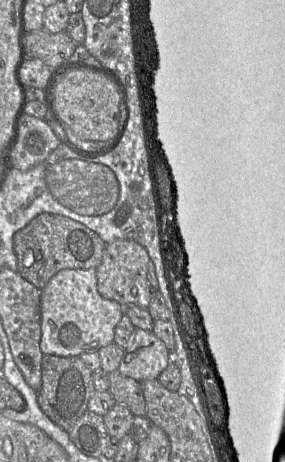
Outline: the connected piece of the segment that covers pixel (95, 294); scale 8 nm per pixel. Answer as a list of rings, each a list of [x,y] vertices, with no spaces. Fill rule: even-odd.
[[[64,269],[59,271],[41,290],[41,341],[44,355],[79,357],[85,353],[97,352],[114,343],[115,328],[124,316],[124,307],[104,299],[97,289],[96,269]]]

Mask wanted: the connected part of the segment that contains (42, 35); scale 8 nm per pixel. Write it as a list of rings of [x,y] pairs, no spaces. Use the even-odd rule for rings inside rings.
[[[44,28],[28,31],[23,44],[28,58],[41,59],[49,67],[69,60],[77,47],[66,31],[51,33]]]

